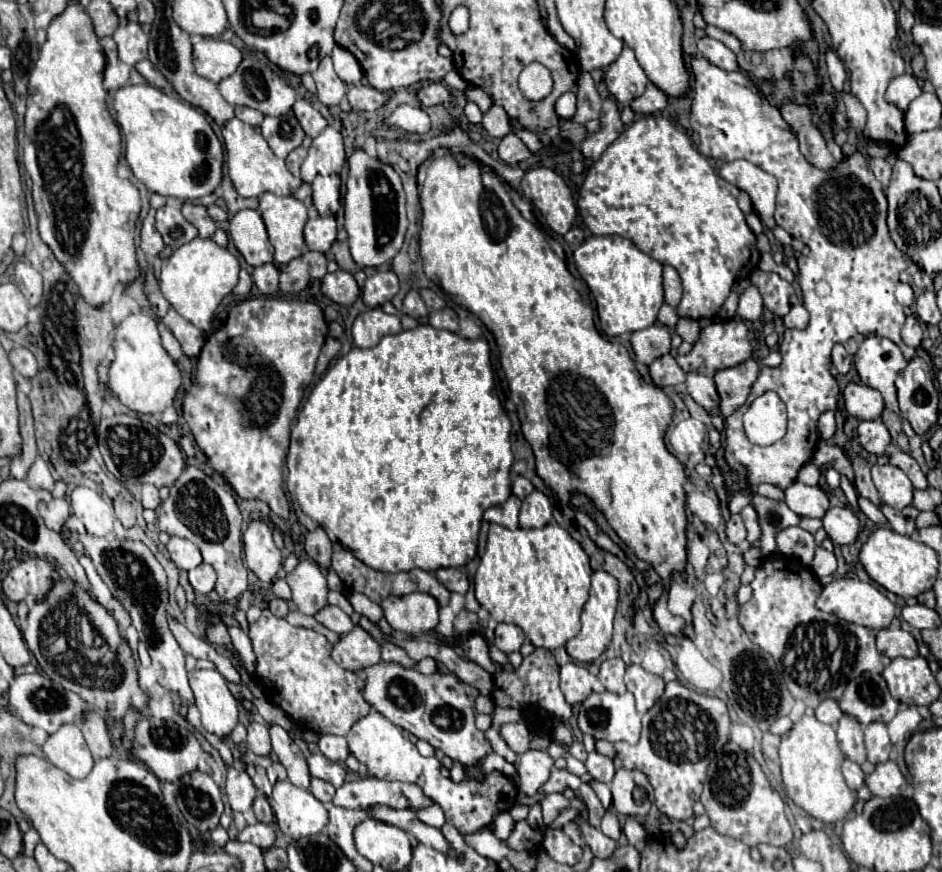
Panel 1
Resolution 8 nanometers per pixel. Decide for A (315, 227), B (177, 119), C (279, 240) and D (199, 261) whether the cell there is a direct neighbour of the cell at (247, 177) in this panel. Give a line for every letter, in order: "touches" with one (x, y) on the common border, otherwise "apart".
A: apart
B: touches (224, 157)
C: touches (275, 194)
D: apart

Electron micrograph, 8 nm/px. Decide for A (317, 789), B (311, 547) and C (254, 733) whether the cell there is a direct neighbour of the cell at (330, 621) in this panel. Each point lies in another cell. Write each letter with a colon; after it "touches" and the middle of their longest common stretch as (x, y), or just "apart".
A: apart
B: apart
C: apart

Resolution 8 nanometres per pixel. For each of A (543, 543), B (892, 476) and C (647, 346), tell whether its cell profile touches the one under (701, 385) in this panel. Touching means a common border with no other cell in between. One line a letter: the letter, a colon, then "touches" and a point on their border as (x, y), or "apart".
A: apart
B: apart
C: apart

